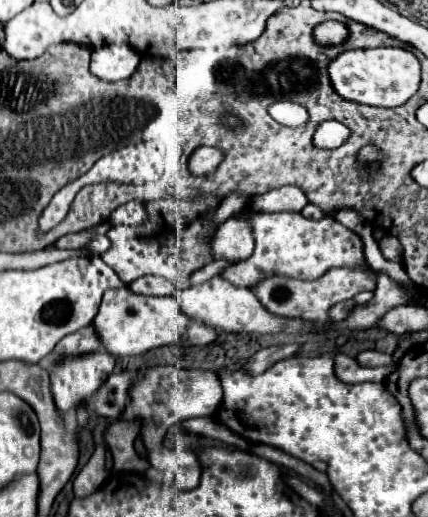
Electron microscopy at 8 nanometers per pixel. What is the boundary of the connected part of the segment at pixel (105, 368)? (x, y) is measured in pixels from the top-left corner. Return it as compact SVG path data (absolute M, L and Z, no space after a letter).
M91 353L83 357L73 357L67 361L59 361L51 367L51 395L57 405L57 411L65 415L67 411L77 411L81 405L89 403L95 391L113 375L115 369L115 357L109 353Z

